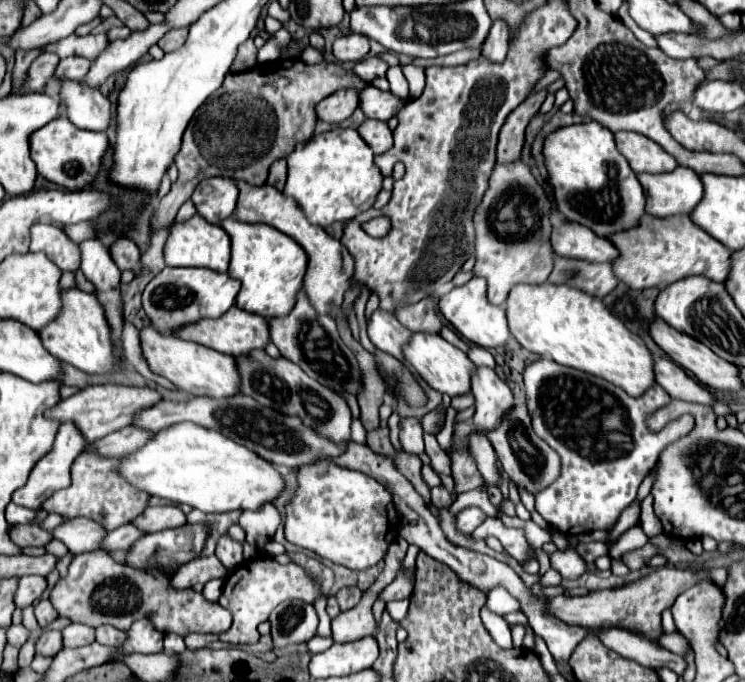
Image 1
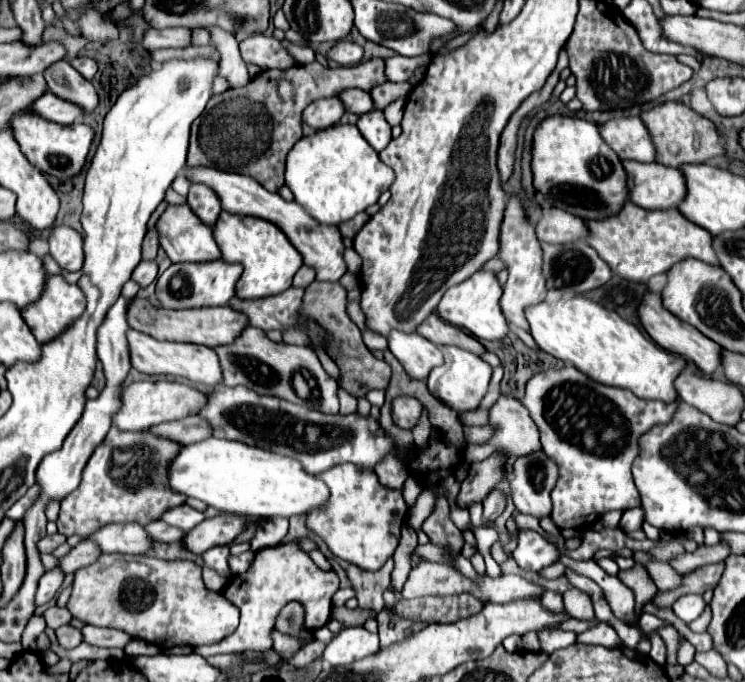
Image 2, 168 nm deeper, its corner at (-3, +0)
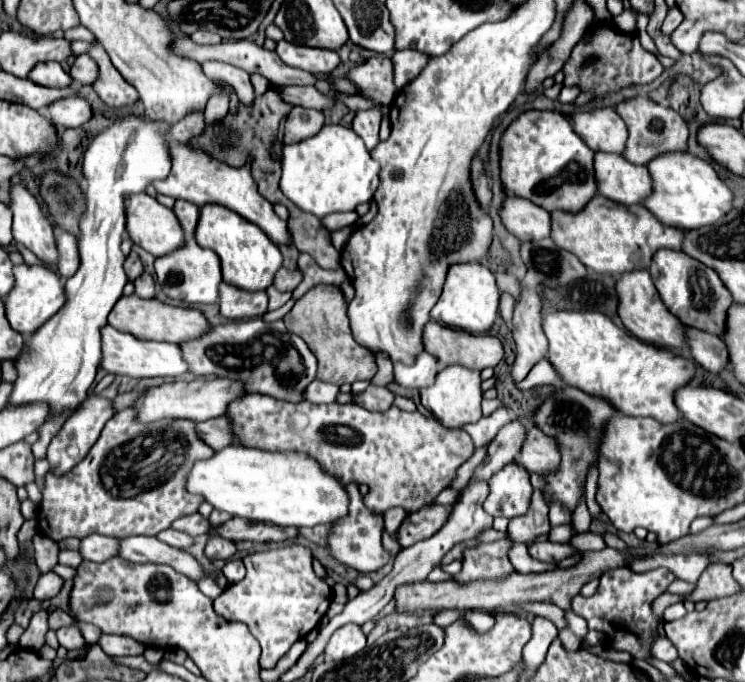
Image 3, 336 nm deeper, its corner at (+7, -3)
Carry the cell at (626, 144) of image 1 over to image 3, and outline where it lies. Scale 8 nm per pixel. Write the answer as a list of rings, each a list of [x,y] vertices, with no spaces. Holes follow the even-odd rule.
[[[596,107],[590,111],[576,111],[570,115],[574,131],[594,151],[622,153],[626,145],[626,125],[610,107]]]

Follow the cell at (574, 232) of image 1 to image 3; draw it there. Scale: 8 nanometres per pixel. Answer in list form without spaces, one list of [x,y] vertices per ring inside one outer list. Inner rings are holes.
[[[506,195],[500,207],[500,219],[520,241],[540,241],[550,237],[550,213],[528,203],[528,199]]]

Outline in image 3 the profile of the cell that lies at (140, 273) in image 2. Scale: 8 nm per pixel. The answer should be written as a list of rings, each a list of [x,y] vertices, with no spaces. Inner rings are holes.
[[[142,273],[136,281],[136,295],[142,299],[154,299],[156,297],[156,285],[154,285],[154,277],[150,273]]]

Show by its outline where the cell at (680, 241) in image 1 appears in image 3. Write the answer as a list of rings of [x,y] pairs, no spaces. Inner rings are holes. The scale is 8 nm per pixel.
[[[594,195],[594,199],[588,201],[588,207],[584,207],[584,211],[578,211],[578,215],[568,215],[566,211],[552,211],[550,215],[550,239],[558,247],[572,251],[586,269],[606,275],[622,275],[634,269],[648,269],[658,249],[670,247],[678,251],[684,237],[676,227],[662,225],[646,207],[616,205],[602,195]]]

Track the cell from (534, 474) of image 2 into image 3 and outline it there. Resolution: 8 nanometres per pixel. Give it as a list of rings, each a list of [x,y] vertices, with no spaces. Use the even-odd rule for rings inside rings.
[[[534,491],[530,511],[522,517],[510,519],[508,537],[514,543],[524,543],[524,545],[530,547],[540,535],[548,535],[550,529],[552,527],[550,527],[550,521],[548,521],[548,503],[546,503],[546,499],[542,497],[540,491]]]

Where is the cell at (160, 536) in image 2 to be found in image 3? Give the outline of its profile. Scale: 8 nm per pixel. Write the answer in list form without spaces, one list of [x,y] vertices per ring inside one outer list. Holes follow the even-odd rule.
[[[176,529],[160,531],[158,539],[164,541],[164,543],[168,543],[168,545],[172,545],[172,547],[178,547],[178,549],[188,549],[194,543],[194,539],[190,535],[182,533],[182,531],[176,531]]]

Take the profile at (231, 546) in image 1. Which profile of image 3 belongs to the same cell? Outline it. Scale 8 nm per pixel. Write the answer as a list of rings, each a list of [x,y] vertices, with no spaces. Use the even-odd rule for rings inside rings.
[[[230,559],[230,561],[226,561],[226,565],[224,565],[224,569],[222,569],[222,573],[226,575],[226,579],[230,581],[230,583],[236,583],[236,581],[240,581],[240,579],[244,579],[244,563],[240,561],[240,559]]]

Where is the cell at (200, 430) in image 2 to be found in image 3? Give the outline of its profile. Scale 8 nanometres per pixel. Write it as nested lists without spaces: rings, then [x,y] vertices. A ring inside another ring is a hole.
[[[226,415],[198,423],[198,433],[216,451],[220,451],[220,447],[232,445],[232,427],[228,427]]]

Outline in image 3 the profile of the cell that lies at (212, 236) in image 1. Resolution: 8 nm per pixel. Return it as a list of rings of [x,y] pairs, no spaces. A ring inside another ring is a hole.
[[[140,193],[128,195],[128,225],[126,231],[134,245],[152,253],[166,255],[182,247],[184,231],[172,215],[172,209],[160,205],[154,197]]]

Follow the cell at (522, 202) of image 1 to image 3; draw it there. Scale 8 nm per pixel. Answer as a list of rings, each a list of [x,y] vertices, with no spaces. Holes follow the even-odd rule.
[[[524,287],[520,303],[514,307],[512,317],[512,333],[516,341],[516,357],[512,365],[512,379],[520,383],[530,369],[544,359],[548,351],[548,339],[542,331],[542,317],[540,317],[540,295],[534,289]]]

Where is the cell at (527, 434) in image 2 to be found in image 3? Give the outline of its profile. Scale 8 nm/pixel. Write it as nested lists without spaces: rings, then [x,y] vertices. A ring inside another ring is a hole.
[[[528,427],[528,435],[522,451],[516,457],[518,465],[524,465],[528,471],[538,475],[550,475],[560,465],[560,451],[556,439],[552,441],[538,427]]]

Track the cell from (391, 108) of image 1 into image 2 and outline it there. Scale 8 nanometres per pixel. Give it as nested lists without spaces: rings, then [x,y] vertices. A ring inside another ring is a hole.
[[[358,88],[354,90],[344,90],[340,94],[340,100],[346,104],[346,112],[352,112],[352,114],[368,114],[374,110],[374,100],[370,96],[370,92],[362,92]]]

